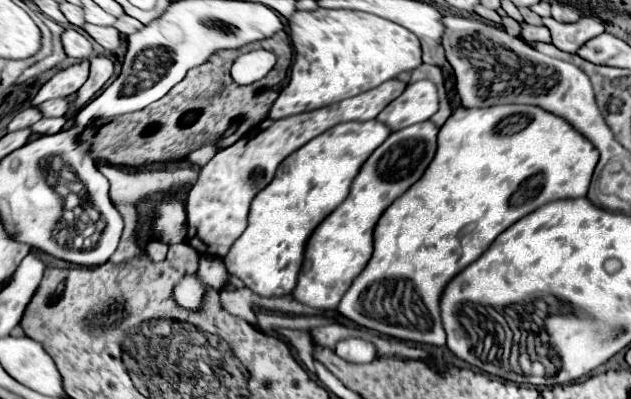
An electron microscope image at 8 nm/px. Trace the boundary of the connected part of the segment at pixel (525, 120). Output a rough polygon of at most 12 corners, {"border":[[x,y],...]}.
{"border":[[533,105],[457,107],[339,313],[441,347],[445,285],[597,147]]}

